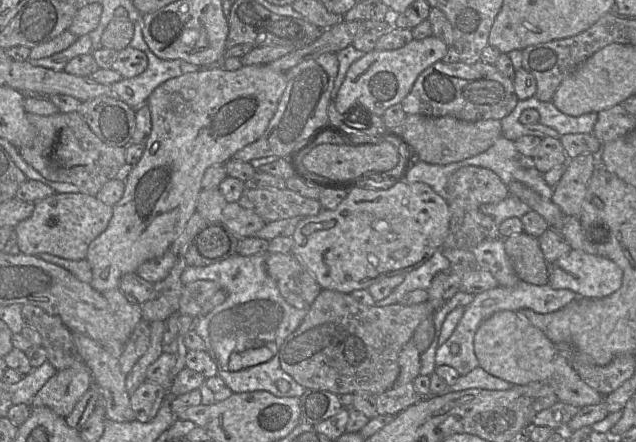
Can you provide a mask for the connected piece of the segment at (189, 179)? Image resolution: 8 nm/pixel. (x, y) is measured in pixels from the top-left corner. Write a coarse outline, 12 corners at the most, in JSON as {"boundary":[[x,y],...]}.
{"boundary":[[269,65],[200,68],[146,104],[152,128],[106,230],[103,294],[161,257],[206,169],[265,133]]}

